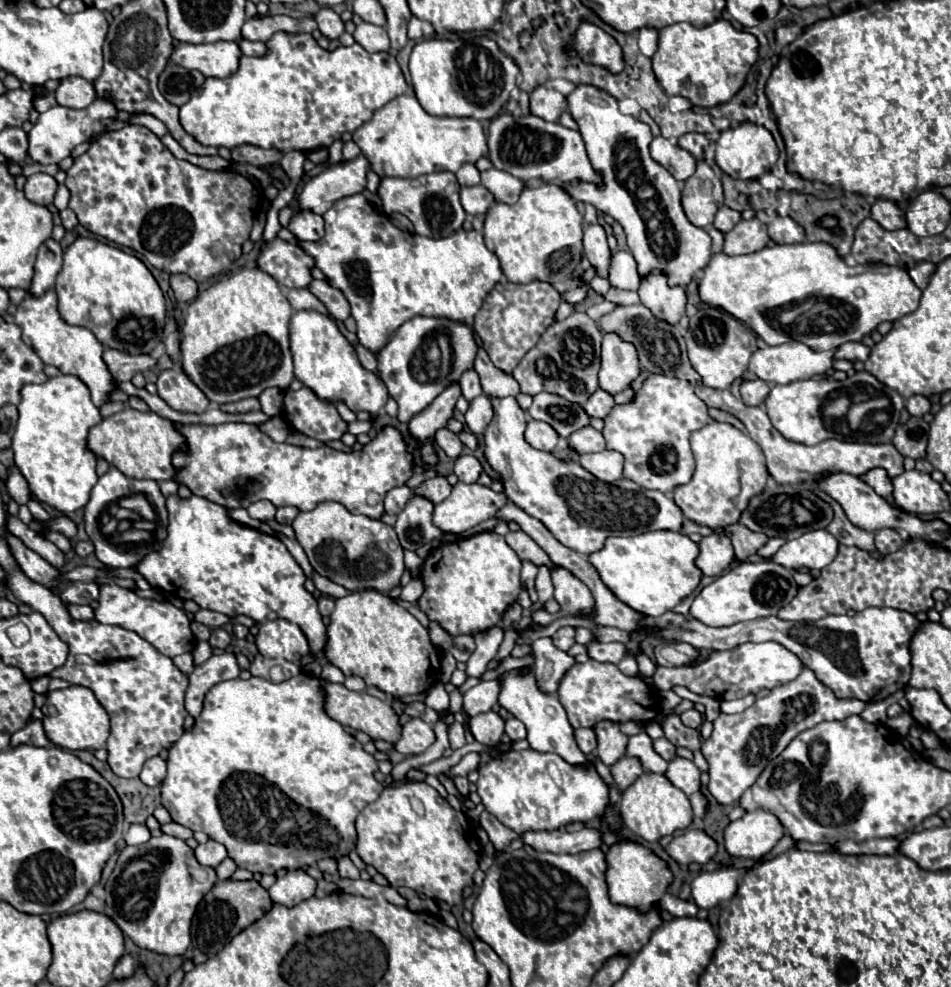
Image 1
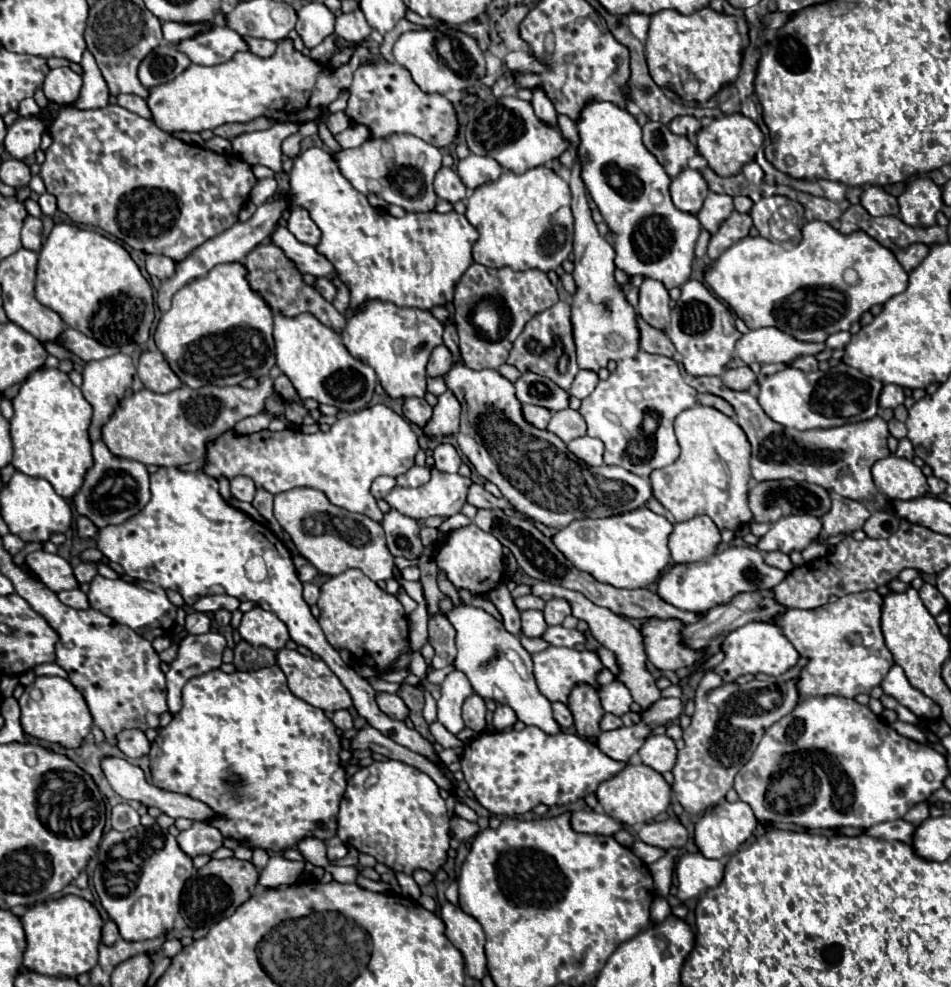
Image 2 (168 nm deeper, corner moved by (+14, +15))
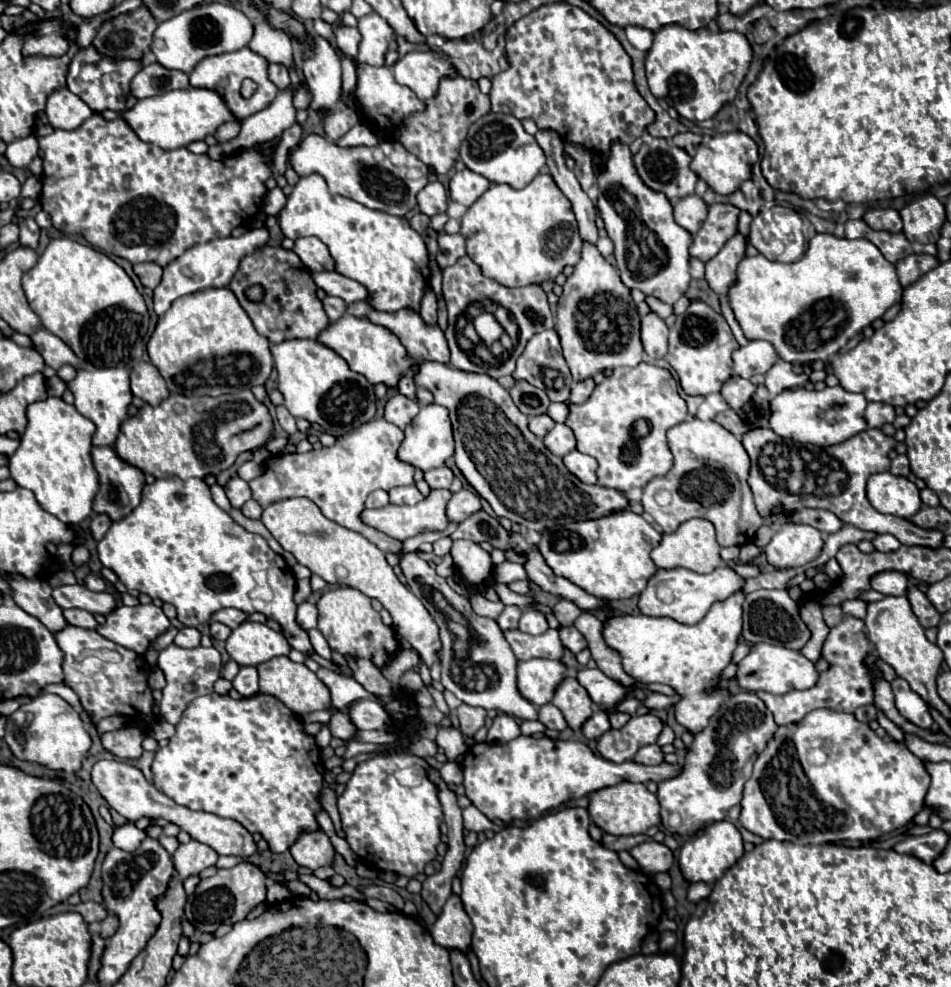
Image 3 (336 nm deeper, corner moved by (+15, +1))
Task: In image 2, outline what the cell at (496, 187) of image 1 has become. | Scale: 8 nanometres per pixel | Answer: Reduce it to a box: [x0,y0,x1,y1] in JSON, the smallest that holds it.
[456,154,502,190]

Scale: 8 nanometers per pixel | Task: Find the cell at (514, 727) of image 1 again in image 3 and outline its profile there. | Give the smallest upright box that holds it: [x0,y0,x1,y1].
[487,714,521,744]

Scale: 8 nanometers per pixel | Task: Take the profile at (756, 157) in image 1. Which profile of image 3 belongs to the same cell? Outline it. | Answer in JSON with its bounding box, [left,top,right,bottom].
[691,130,759,194]

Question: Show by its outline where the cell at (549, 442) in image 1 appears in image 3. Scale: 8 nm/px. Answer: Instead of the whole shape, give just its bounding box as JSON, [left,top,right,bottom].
[529,414,555,438]

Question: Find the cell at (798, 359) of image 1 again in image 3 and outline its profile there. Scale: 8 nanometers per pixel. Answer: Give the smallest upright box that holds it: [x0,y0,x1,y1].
[733,340,779,378]

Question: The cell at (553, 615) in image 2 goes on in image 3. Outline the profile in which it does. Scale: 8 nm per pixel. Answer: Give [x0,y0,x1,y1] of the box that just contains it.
[553,600,581,626]

